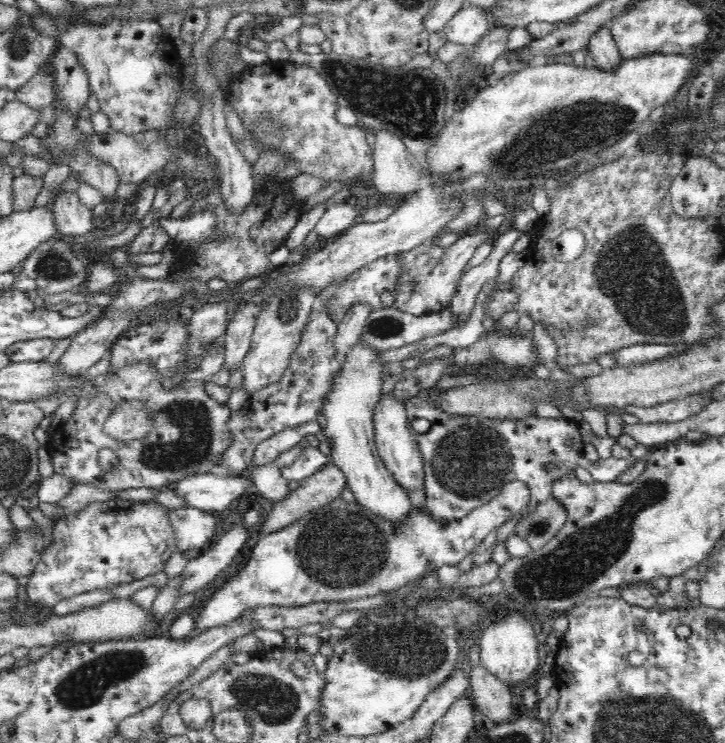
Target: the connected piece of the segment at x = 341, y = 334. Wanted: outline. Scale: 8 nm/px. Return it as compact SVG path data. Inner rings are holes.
M355 303L340 321L333 345L335 348L335 357L340 361L344 360L346 353L361 338L366 320L374 309L368 303Z

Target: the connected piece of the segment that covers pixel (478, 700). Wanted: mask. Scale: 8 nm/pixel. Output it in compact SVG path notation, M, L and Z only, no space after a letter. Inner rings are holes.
M481 662L470 667L469 681L476 711L482 712L489 724L510 723L513 706L509 684L488 672Z

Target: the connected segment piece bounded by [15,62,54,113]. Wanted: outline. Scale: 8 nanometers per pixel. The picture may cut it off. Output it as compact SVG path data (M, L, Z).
M52 62L46 66L46 70L42 70L24 86L15 90L15 98L38 113L49 107L54 101L54 81L48 73L51 69L54 69Z

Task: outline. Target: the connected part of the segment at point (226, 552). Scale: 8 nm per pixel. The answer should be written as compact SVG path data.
M236 524L236 528L222 535L210 549L190 558L182 572L181 592L190 594L190 592L202 590L206 584L210 584L242 550L250 532L251 528L250 530L244 529L240 524Z

